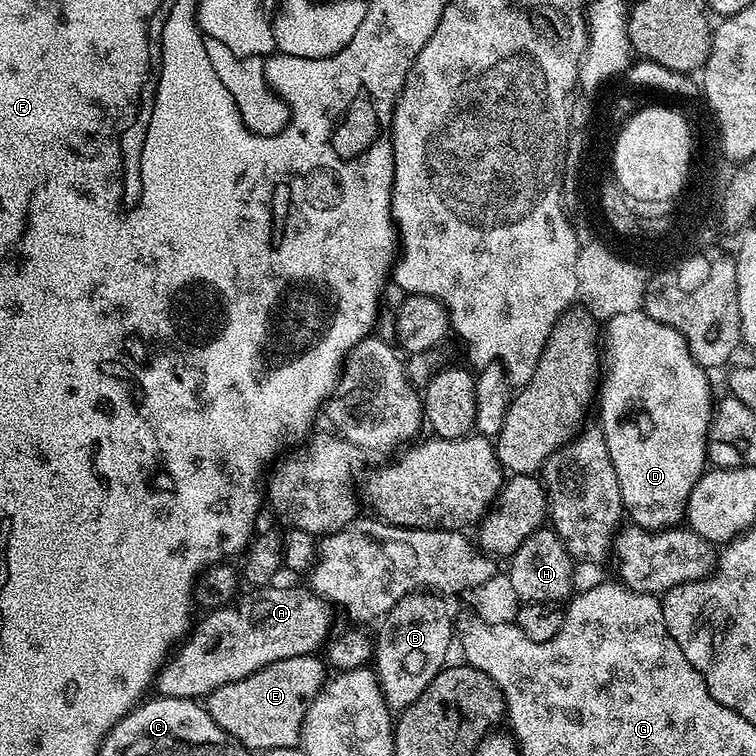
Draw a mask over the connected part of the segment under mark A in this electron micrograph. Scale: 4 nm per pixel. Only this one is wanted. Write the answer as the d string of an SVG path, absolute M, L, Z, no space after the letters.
M276 587L249 591L249 596L241 595L225 608L213 608L201 615L204 617L195 621L179 647L160 665L155 691L161 696L196 700L274 662L319 653L333 631L333 609L328 601L307 587Z

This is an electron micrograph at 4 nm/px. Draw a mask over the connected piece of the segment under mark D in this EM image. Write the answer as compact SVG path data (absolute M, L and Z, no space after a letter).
M643 310L615 314L606 320L608 329L602 332L602 383L598 389L598 408L600 404L600 420L606 438L606 446L610 450L610 462L614 462L614 474L618 474L618 486L622 486L622 502L627 519L635 527L649 530L675 528L685 519L688 511L690 490L700 481L708 464L708 428L712 424L714 399L712 400L712 384L708 381L709 369L703 368L690 354L686 338L678 334L670 326L647 316Z

